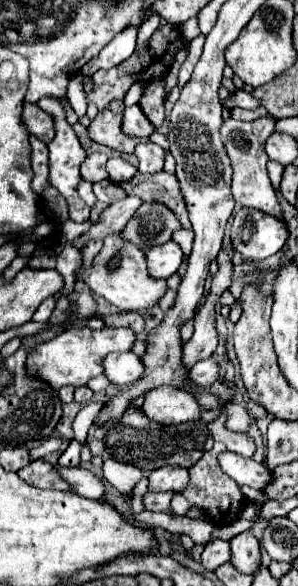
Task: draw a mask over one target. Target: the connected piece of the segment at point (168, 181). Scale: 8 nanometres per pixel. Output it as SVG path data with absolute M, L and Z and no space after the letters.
M156 172L156 174L138 174L130 182L122 182L124 190L130 196L138 196L146 202L160 200L168 208L174 210L174 214L180 218L184 228L190 228L186 202L182 202L182 192L178 188L178 178L168 172Z

